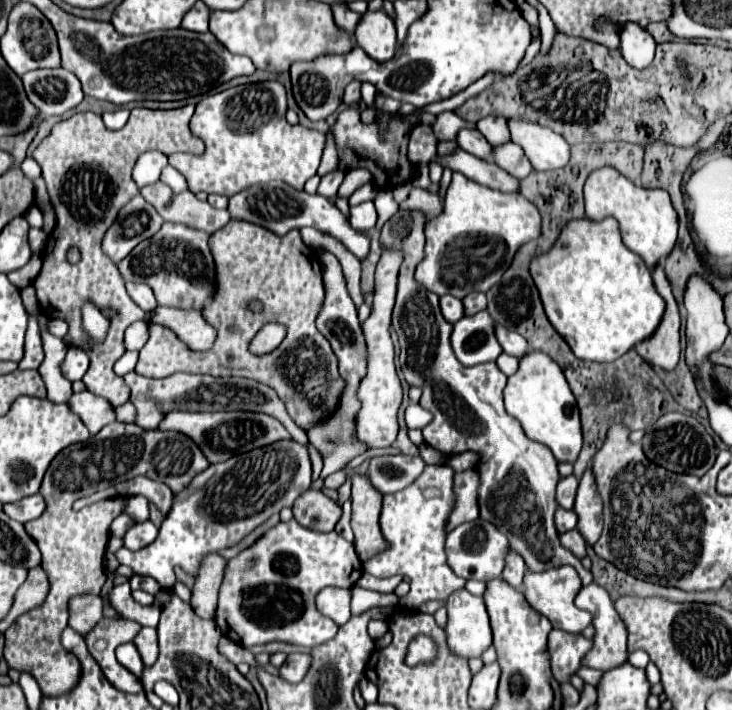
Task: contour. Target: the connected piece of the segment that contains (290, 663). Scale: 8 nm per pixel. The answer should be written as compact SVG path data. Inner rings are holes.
M291 653L285 661L285 665L281 667L279 675L291 683L299 683L307 671L311 669L311 655L305 653Z

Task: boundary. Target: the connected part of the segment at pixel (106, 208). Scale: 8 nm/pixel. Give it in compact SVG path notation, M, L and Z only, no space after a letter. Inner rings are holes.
M193 105L171 111L133 109L123 129L109 131L103 125L101 115L91 111L75 113L73 117L59 121L53 127L51 135L45 137L41 145L33 151L33 159L43 169L47 193L57 215L57 225L43 251L41 273L33 281L37 289L37 299L44 315L59 317L69 323L65 343L87 349L91 357L91 365L85 375L87 389L111 401L113 407L122 405L129 399L129 389L123 377L113 373L115 361L125 353L123 331L133 321L149 320L150 314L131 301L126 292L125 281L121 279L117 265L103 253L101 241L105 231L113 225L117 213L139 193L131 171L141 153L161 149L169 153L201 155L205 151L203 141L193 137L189 131L191 115ZM71 247L77 247L81 253L81 259L75 265L67 261L67 253ZM87 299L91 299L97 307L107 305L117 311L117 315L111 319L111 329L103 345L91 343L81 327L81 305Z

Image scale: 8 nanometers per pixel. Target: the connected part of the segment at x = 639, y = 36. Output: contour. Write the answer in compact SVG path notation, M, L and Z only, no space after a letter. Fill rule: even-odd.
M627 23L627 27L623 27L619 49L631 67L647 69L653 63L655 47L657 47L657 43L651 37L651 33L647 33L639 25Z

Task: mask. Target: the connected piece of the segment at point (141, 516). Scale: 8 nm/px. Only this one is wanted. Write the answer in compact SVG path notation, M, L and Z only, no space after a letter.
M141 495L127 497L127 499L125 499L125 509L123 509L123 513L129 515L135 523L147 521L147 519L149 519L149 501L143 499Z

